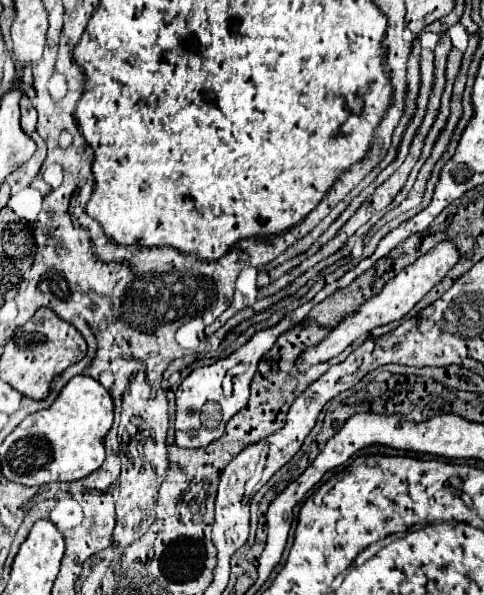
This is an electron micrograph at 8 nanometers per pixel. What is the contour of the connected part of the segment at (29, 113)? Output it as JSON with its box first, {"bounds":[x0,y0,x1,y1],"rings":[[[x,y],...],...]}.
{"bounds":[21,96,37,134],"rings":[[[23,96],[23,100],[21,100],[21,128],[25,134],[33,134],[35,124],[37,124],[37,110],[33,108],[31,100],[27,96]]]}

